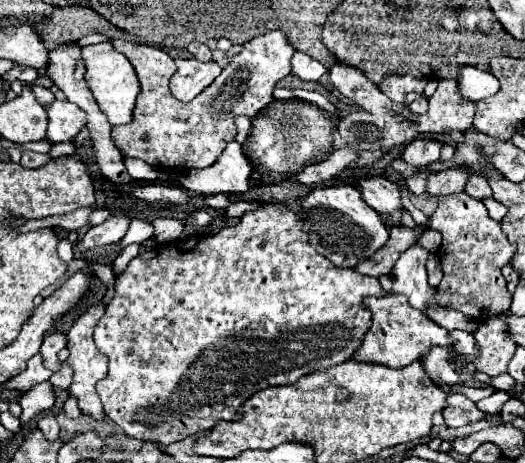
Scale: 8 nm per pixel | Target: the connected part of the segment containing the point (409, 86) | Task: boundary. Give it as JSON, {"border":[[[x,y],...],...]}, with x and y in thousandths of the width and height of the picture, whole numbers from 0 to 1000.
{"border":[[[737,162],[720,190],[747,218],[762,222],[777,201],[806,201],[811,179],[815,179],[811,166],[792,171],[785,162]]]}

